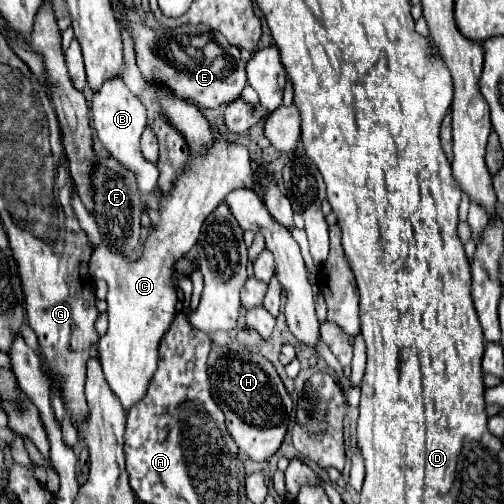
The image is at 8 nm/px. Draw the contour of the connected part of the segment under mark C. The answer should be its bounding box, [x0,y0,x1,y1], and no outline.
[90,134,254,412]

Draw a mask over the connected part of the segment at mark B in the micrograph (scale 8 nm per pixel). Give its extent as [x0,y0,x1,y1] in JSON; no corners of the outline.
[90,76,158,206]

